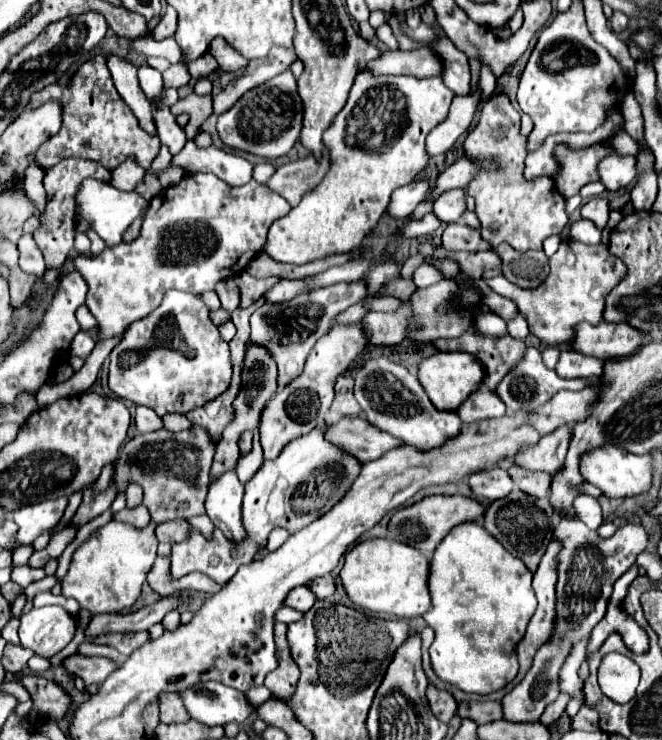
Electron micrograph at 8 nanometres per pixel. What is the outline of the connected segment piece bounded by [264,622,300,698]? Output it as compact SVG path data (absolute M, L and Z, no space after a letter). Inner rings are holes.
M278 622L276 630L274 630L274 638L276 638L276 652L278 652L278 662L280 666L270 672L264 680L264 686L272 692L272 696L276 698L288 698L294 694L296 690L296 682L300 676L300 670L296 666L296 662L290 656L290 648L288 648L288 640L286 640L286 630L288 626Z

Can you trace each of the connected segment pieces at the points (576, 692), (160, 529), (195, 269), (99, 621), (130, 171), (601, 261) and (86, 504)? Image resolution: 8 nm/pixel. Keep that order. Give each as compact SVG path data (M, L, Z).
M586 640L578 642L572 648L572 652L570 652L570 656L568 656L568 660L566 660L566 664L564 664L562 672L560 672L562 692L570 692L574 698L584 698L584 694L582 694L584 684L582 684L582 680L578 676L578 668L580 668L584 658L586 658Z
M184 519L171 520L156 526L156 536L160 542L178 544L188 538L189 528L189 523Z
M198 172L194 176L184 176L176 186L162 190L150 200L144 224L136 240L110 246L98 256L72 258L74 268L80 270L84 280L88 282L86 304L98 322L102 340L120 336L128 328L128 324L148 316L154 308L160 306L164 294L170 288L202 294L206 290L214 290L220 280L232 276L234 266L236 272L244 270L266 244L268 228L272 226L272 222L286 216L288 212L290 204L280 194L272 192L266 184L260 184L256 180L248 182L246 186L234 188L210 172Z
M162 598L160 602L140 608L138 612L128 612L128 614L98 614L92 616L88 626L84 628L86 638L96 638L100 634L114 634L114 632L142 632L154 626L164 618L166 612L176 610L184 602L184 598Z
M130 158L112 172L112 184L118 190L134 190L138 186L138 182L144 178L144 174L146 174L144 168L140 168L140 164L136 164Z
M562 240L558 252L550 258L550 274L538 288L520 288L512 284L502 274L492 276L486 280L486 284L500 296L510 298L520 314L526 318L530 332L550 346L570 344L574 336L574 326L580 322L598 324L602 322L604 302L608 292L624 278L626 264L612 256L606 246L588 246L580 244L576 240Z
M108 486L104 492L94 492L94 490L84 490L84 500L78 508L78 512L72 516L70 520L70 526L74 528L80 528L82 524L90 522L92 518L100 516L104 510L110 508L110 504L114 502L116 498L116 486Z

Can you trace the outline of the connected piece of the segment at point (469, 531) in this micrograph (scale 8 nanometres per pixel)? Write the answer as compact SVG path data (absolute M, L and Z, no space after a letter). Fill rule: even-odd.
M464 522L440 542L430 560L432 608L424 614L436 638L430 646L436 676L462 692L492 694L518 674L516 644L536 610L532 572L478 522Z

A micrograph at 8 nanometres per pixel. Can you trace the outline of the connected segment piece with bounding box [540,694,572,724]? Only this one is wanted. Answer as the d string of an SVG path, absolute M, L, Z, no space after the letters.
M560 694L558 700L544 710L544 714L540 716L540 722L542 722L542 724L552 724L552 722L556 722L556 720L562 716L562 712L564 712L564 708L566 708L566 704L568 704L570 698L572 698L572 696L568 696L568 694Z

